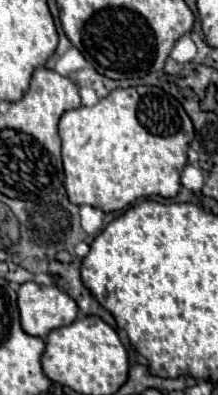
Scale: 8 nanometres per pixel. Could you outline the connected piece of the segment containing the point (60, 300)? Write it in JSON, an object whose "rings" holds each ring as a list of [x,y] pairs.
{"rings":[[[25,282],[17,294],[21,326],[37,338],[45,338],[51,330],[71,324],[79,314],[75,300],[55,284],[41,286],[37,282]]]}

